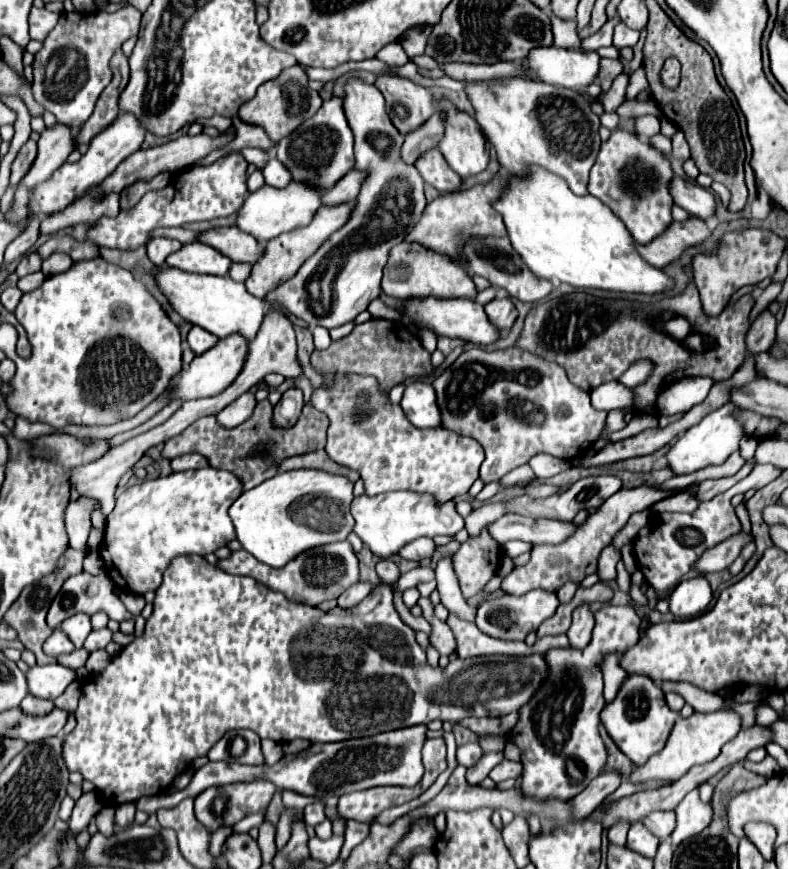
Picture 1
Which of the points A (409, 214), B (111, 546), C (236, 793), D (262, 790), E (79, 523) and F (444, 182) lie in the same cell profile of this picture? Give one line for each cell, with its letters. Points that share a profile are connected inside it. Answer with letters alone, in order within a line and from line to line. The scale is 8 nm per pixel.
A
B
C D
E
F

